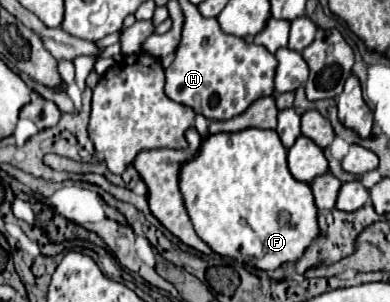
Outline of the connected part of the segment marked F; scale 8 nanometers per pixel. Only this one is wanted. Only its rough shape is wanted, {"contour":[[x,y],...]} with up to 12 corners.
{"contour":[[275,131],[209,135],[179,179],[197,235],[273,271],[321,235]]}

